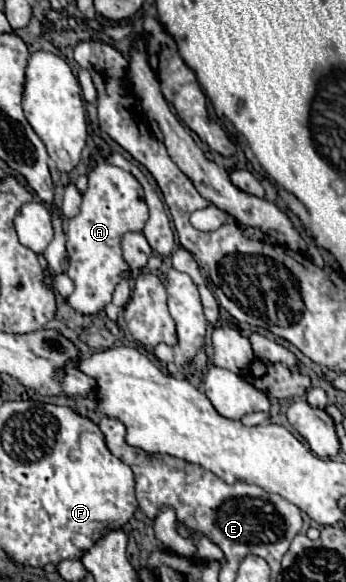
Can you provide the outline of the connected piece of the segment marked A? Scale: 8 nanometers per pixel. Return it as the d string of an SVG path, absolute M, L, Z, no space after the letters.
M100 161L88 173L88 191L82 197L82 211L70 219L66 249L70 257L68 275L74 279L74 293L66 299L80 313L100 313L110 301L114 287L118 285L124 271L130 273L122 259L120 239L128 231L142 231L148 219L148 207L144 203L140 183L120 167Z

